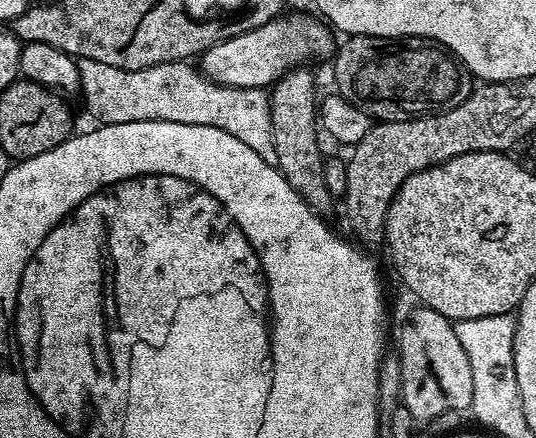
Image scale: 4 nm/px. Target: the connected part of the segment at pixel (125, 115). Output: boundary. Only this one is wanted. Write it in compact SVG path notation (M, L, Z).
M80 59L79 86L81 99L99 118L100 124L128 123L129 121L173 121L181 125L205 125L207 128L225 129L225 133L233 133L237 141L249 145L257 157L277 164L277 153L273 143L273 125L271 124L271 96L262 87L226 87L214 83L203 74L198 66L187 61L178 63L162 63L145 69L130 71L117 69L113 65L101 65L101 61Z

